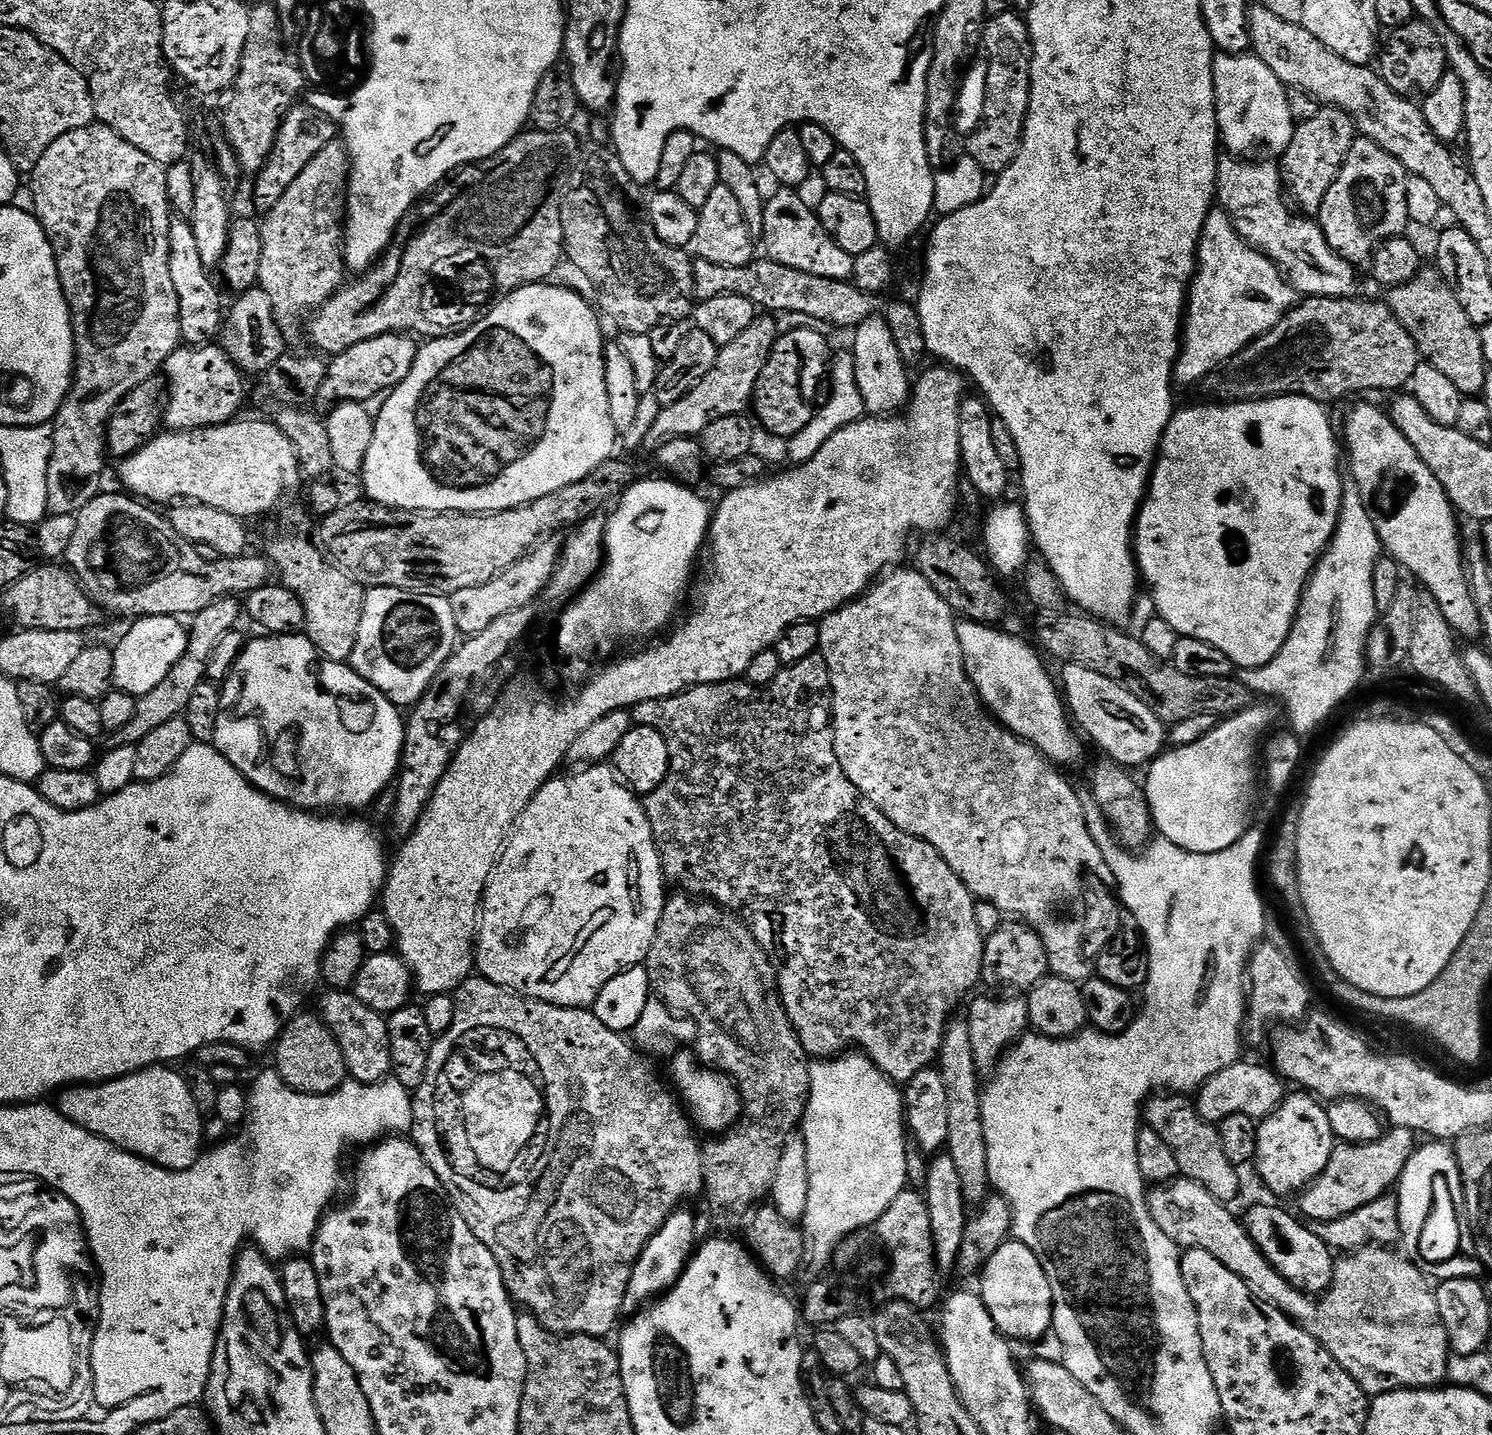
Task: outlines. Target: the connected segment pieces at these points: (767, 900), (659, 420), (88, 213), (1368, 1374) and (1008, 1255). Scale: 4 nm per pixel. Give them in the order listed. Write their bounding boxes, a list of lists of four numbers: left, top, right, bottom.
[[631,650,986,1086],[643,314,778,450],[30,122,181,516],[1147,1178,1450,1397],[978,1238,1052,1340]]

